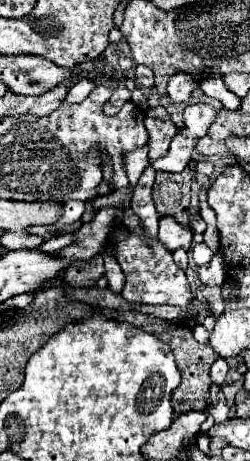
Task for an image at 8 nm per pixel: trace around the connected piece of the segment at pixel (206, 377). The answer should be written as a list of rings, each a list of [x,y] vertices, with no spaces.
[[[116,312],[114,314],[114,320],[120,320],[120,322],[128,322],[136,328],[142,326],[142,330],[146,330],[148,334],[154,334],[158,340],[164,340],[172,354],[176,356],[176,362],[178,362],[178,368],[182,372],[182,384],[178,386],[178,390],[174,390],[172,394],[172,400],[174,402],[186,402],[186,400],[206,400],[208,398],[208,388],[212,384],[210,380],[210,366],[212,362],[218,358],[216,352],[212,350],[210,344],[198,344],[192,336],[192,330],[188,326],[176,326],[172,322],[166,322],[166,320],[158,320],[158,318],[152,318],[148,314],[138,314],[138,312]]]

